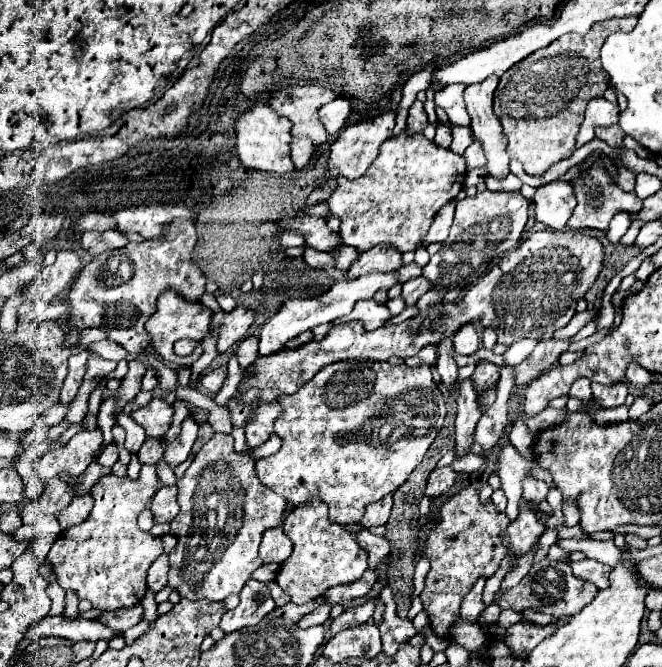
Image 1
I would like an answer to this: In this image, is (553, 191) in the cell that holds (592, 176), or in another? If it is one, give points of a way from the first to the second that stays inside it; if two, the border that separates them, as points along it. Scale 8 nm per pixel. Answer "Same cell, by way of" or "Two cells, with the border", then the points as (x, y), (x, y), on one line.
Two cells, with the border (564, 180), (573, 183), (574, 194), (577, 200), (577, 206), (574, 208), (566, 228)

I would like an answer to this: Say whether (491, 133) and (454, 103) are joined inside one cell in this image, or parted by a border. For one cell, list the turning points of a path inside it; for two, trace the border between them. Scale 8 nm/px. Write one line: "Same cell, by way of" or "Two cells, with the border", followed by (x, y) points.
Two cells, with the border (465, 87), (463, 97), (465, 100), (465, 105), (468, 114), (471, 118), (471, 127)

